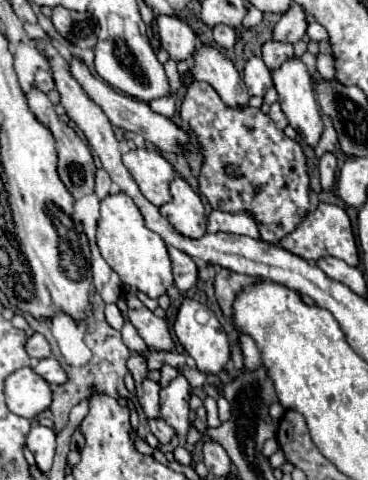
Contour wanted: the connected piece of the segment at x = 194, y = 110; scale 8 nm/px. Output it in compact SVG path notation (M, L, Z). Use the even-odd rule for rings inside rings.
M193 81L181 105L181 119L183 129L195 133L203 145L205 163L199 189L213 209L227 213L251 211L263 241L269 243L281 241L303 221L309 209L309 175L303 149L277 129L261 109L227 107L209 83ZM227 163L237 165L239 177L225 173Z

